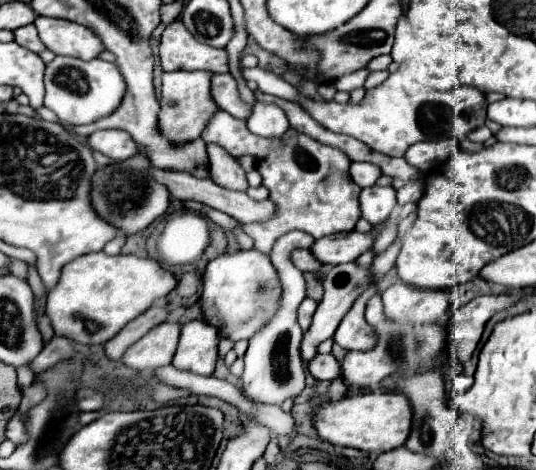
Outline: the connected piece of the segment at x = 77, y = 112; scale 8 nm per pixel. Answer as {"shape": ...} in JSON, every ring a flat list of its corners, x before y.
{"shape":[[55,56,45,66,45,106,57,114,61,124,79,126,105,118,121,104,123,94,125,82,113,62,99,58,85,62,73,56]]}

